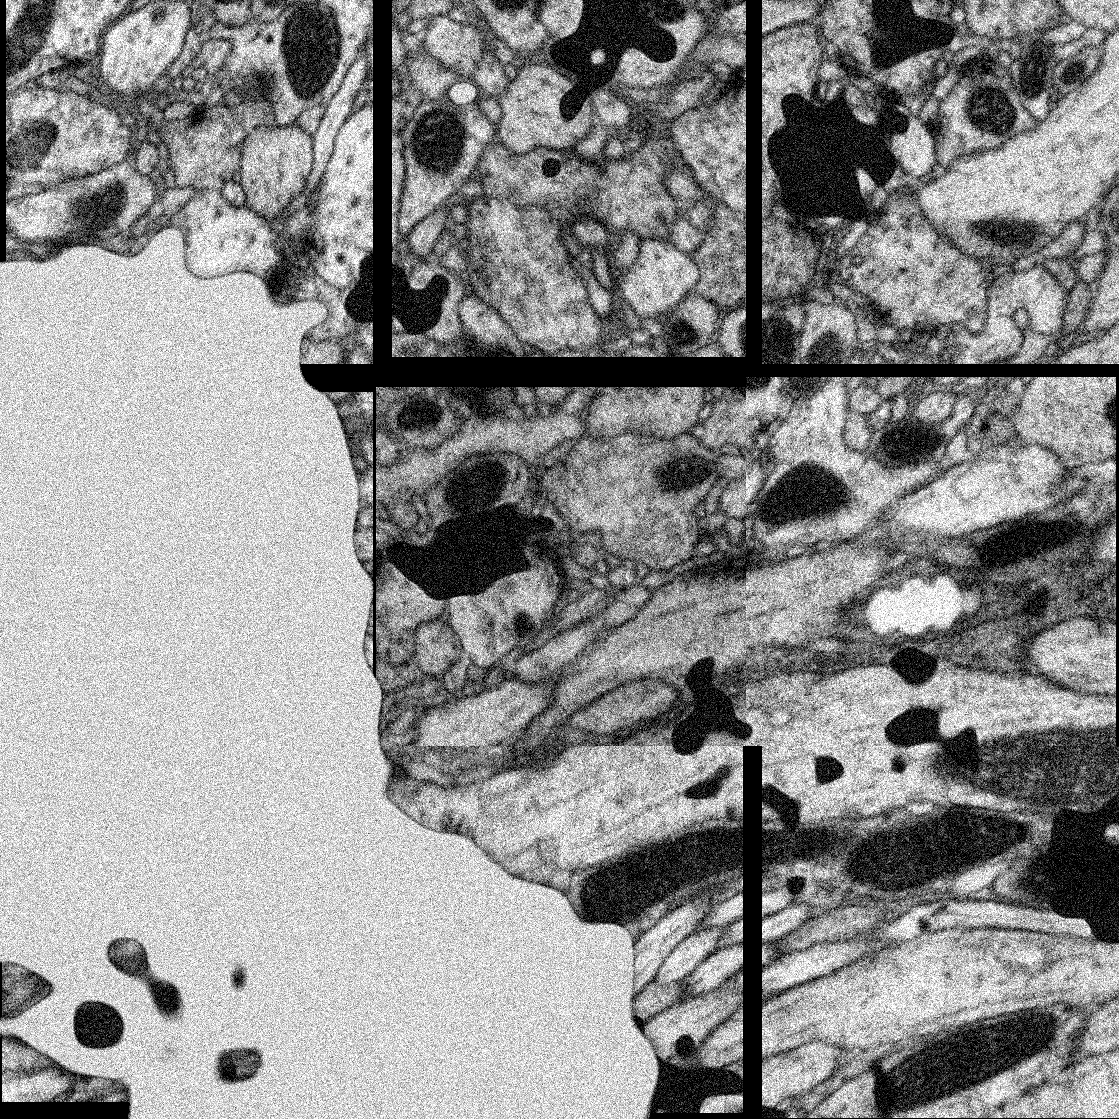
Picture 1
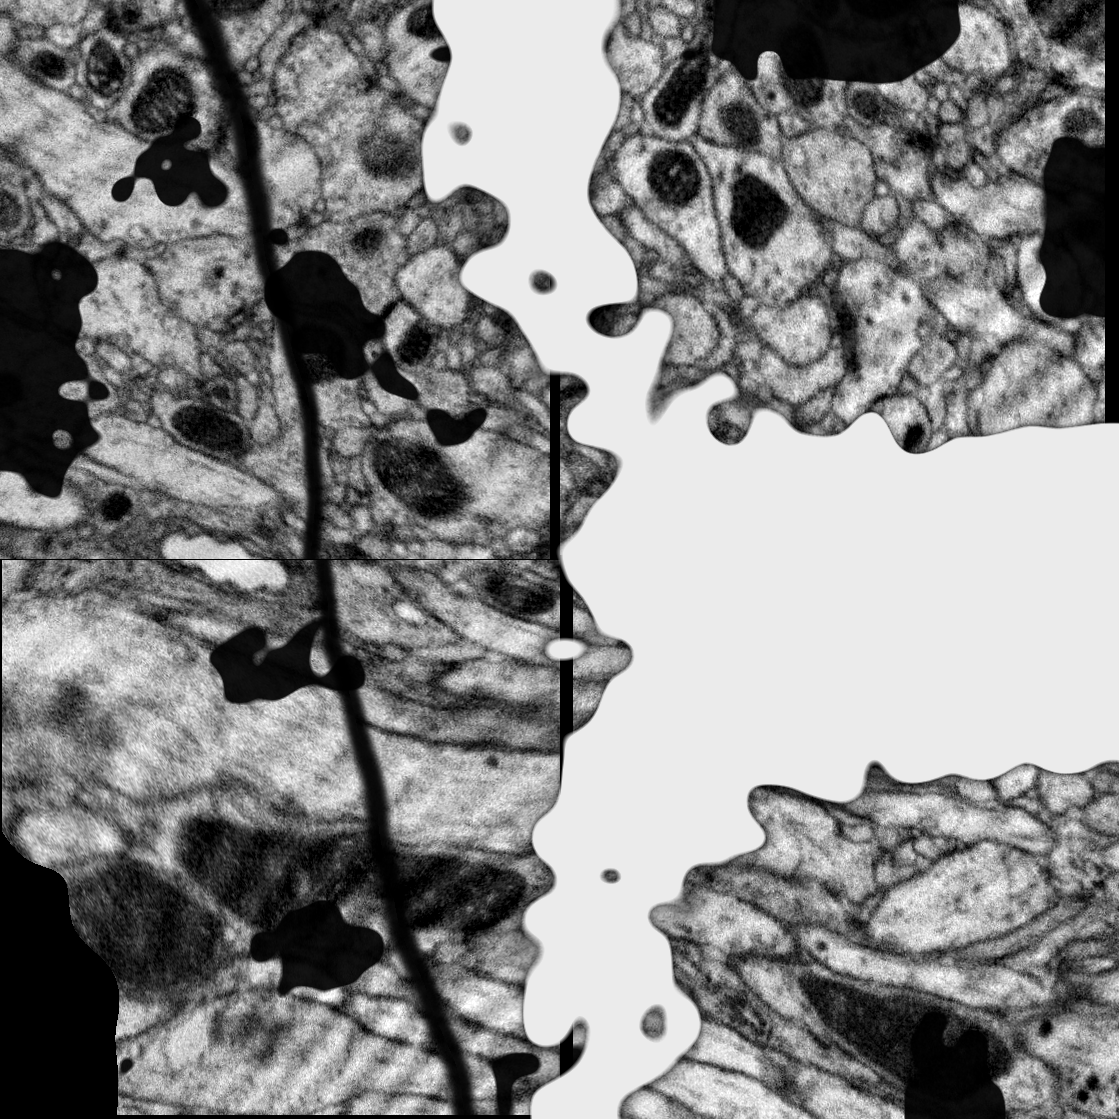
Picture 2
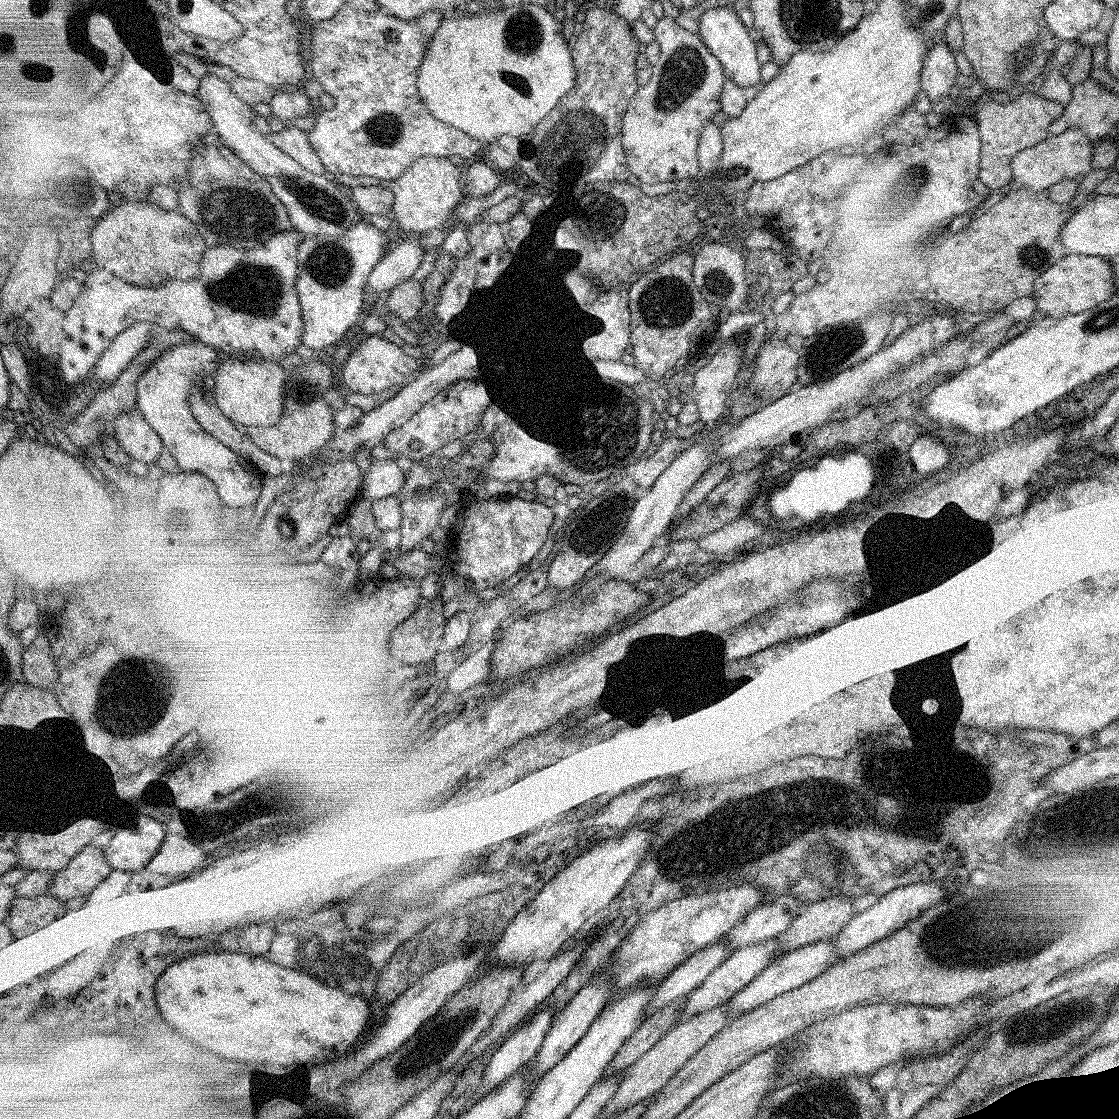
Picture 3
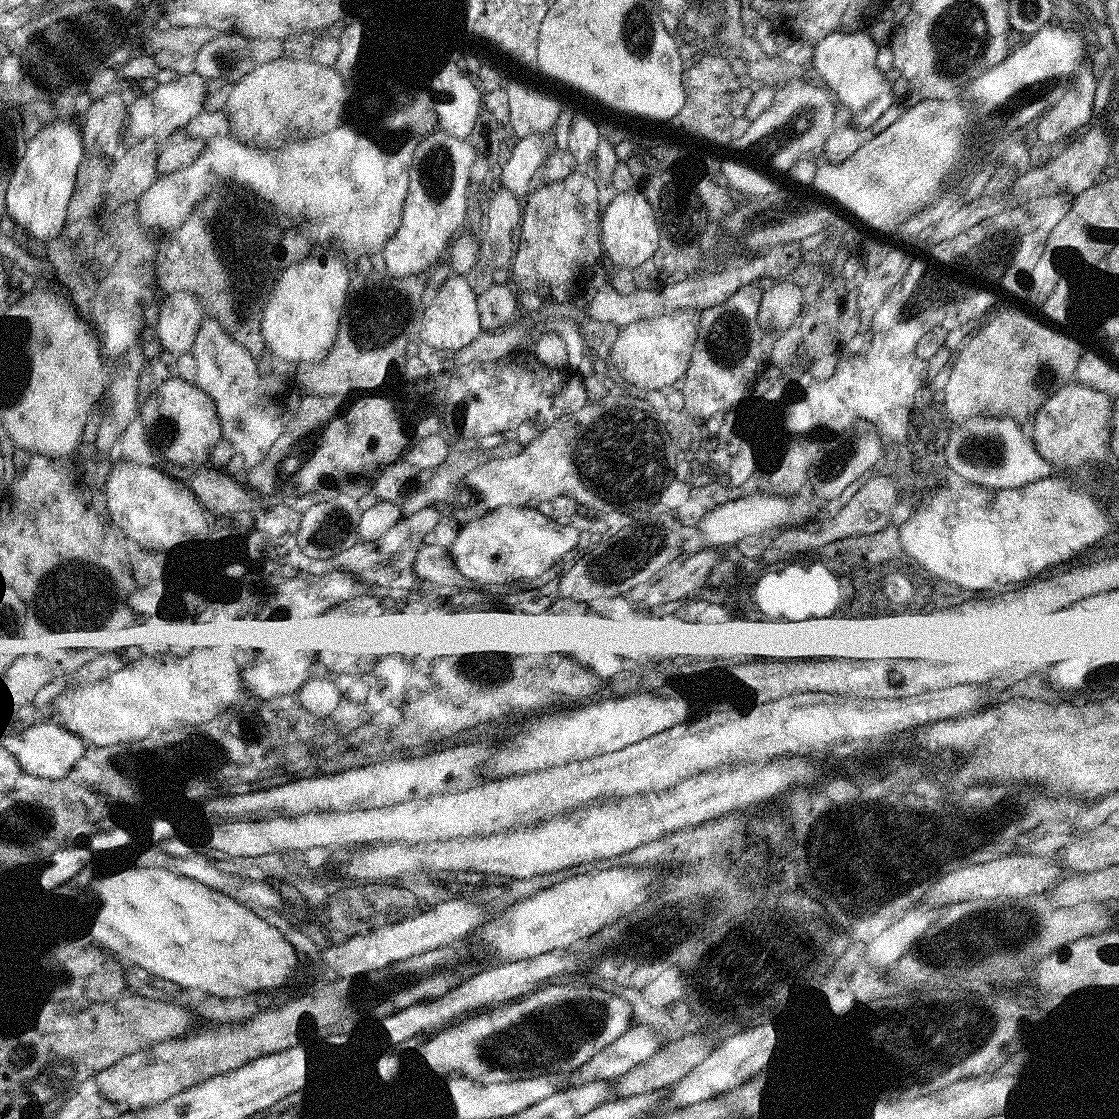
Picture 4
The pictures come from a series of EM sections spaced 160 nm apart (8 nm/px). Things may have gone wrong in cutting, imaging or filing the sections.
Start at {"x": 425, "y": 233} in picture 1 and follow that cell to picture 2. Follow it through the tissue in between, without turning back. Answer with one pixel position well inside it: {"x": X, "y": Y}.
{"x": 645, "y": 232}

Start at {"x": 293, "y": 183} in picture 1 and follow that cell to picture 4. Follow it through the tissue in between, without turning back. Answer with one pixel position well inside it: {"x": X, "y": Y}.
{"x": 280, "y": 102}

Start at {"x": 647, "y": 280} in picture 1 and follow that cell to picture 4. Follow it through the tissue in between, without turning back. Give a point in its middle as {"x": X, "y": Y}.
{"x": 630, "y": 233}

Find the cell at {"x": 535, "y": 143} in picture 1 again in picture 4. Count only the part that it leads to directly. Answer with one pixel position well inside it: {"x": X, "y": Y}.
{"x": 533, "y": 103}

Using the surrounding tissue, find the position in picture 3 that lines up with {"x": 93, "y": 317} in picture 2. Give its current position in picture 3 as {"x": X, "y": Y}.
{"x": 943, "y": 207}

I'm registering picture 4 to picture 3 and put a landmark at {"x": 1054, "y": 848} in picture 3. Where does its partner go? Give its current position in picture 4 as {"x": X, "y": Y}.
{"x": 987, "y": 950}

